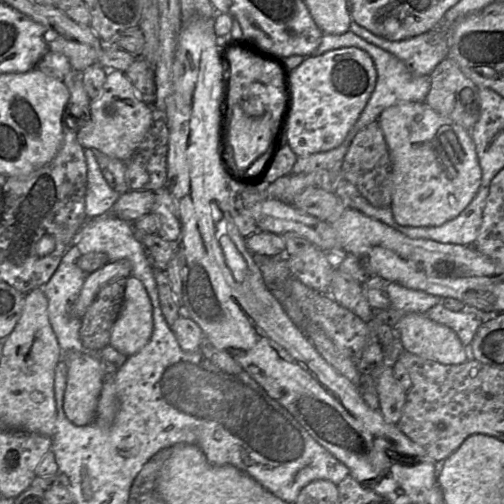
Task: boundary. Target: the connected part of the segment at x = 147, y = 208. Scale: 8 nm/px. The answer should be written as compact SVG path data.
M129 189L119 196L109 212L126 222L133 223L152 212L154 200L153 191Z

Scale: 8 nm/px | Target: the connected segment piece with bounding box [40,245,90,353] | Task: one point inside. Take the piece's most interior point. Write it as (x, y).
(62, 289)

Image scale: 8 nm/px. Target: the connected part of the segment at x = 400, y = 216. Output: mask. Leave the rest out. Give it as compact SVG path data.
M401 102L378 117L392 164L392 202L397 224L440 226L459 215L481 183L481 168L470 131L433 110L426 102Z

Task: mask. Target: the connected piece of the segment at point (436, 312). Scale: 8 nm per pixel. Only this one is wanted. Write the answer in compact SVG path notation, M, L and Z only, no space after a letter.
M441 303L425 313L428 318L451 328L462 344L469 347L481 325L493 315L473 307L466 306L459 312L445 308Z

